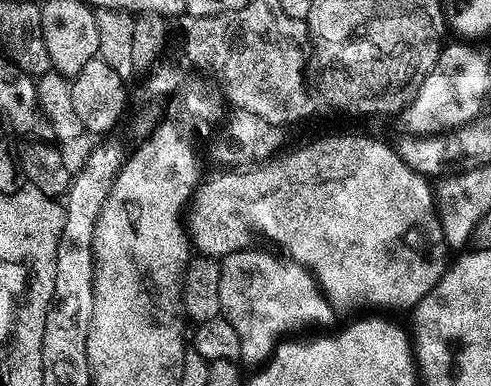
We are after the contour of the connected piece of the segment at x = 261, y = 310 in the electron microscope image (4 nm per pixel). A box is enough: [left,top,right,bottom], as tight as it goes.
[218,250,334,365]

